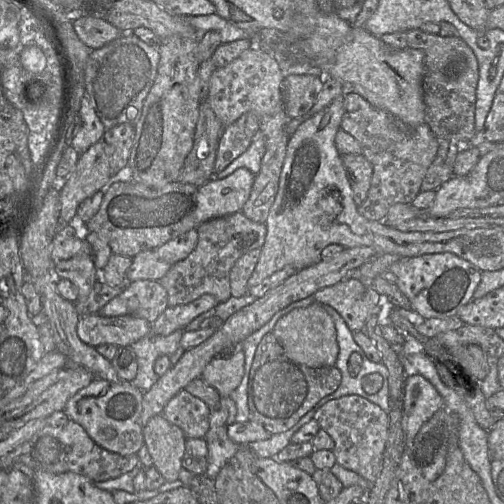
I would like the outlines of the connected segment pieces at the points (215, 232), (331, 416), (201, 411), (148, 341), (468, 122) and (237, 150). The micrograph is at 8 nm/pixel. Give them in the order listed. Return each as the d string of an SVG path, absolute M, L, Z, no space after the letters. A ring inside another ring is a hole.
M241 211L200 223L197 230L198 243L195 249L185 259L172 265L167 274L159 280L167 291L169 306L191 303L204 294L213 295L219 303L227 301L232 297L232 267L247 252L260 249L267 234L265 223L254 222Z
M346 395L324 404L317 410L314 419L333 439L336 462L366 479L370 485L374 484L383 467L389 415L366 398Z
M185 389L174 396L163 410L164 417L178 426L187 438L205 438L210 426L211 409Z
M178 329L168 336L150 336L150 334L132 344L137 356L138 372L131 382L135 387L145 392L158 381L155 372L155 361L161 355L173 355L181 347L184 329Z
M409 29L380 36L390 49L414 48L424 52L423 97L426 107L425 124L439 140L436 157L421 184L421 192L437 190L454 176L457 154L476 133L475 102L478 82L478 63L472 49L458 36L441 36L421 29Z
M237 123L224 127L214 163L214 174L224 170L230 163L243 154L251 142L252 138Z

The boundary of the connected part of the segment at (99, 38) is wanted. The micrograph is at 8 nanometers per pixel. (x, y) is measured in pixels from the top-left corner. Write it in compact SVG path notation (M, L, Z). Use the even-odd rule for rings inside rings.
M80 16L73 21L78 37L91 49L98 49L123 34L106 19L92 16Z

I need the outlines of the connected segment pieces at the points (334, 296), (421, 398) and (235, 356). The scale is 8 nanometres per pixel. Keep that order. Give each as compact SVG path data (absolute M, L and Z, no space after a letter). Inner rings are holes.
M351 276L314 294L322 305L335 309L353 331L364 331L369 317L379 314L382 296L359 277Z
M417 373L408 375L403 402L403 430L406 443L412 442L420 428L444 407L444 399L433 384Z
M234 347L214 358L202 373L203 380L214 387L221 397L230 396L240 385L245 366L245 355L240 347Z

